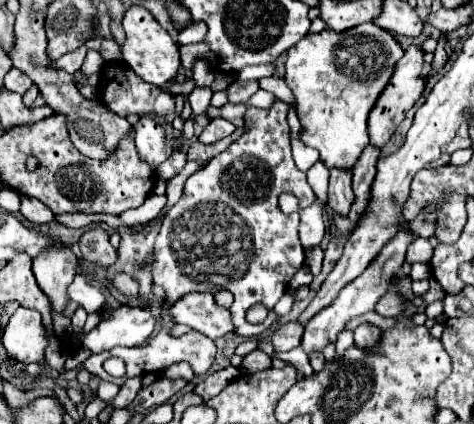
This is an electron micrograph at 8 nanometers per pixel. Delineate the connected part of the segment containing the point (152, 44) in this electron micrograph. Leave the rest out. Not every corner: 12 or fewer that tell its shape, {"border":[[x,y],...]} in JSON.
{"border":[[134,5],[124,21],[124,63],[166,85],[180,47],[154,15]]}

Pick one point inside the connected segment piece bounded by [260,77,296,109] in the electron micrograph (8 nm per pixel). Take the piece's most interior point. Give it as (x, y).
(275, 85)

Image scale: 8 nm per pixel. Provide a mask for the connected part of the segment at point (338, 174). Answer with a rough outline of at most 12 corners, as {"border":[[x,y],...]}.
{"border":[[330,169],[328,205],[348,215],[352,173]]}

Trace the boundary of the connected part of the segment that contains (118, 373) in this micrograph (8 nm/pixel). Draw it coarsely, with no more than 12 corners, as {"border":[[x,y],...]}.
{"border":[[109,358],[105,370],[114,377],[125,374],[125,363],[120,358]]}

